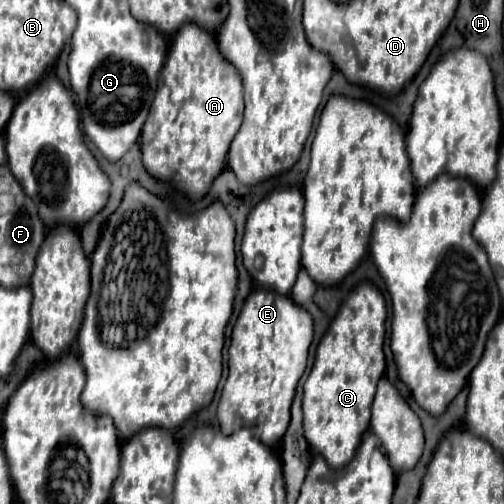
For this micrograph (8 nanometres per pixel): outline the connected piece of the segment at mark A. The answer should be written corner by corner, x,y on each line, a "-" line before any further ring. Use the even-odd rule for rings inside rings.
185,23
171,39
167,61
159,75
157,93
141,133
143,163
155,179
167,179
189,197
203,197
211,181
221,173
227,163
229,145
241,125
243,113
243,79
233,63
223,59
217,49
215,37
195,23

